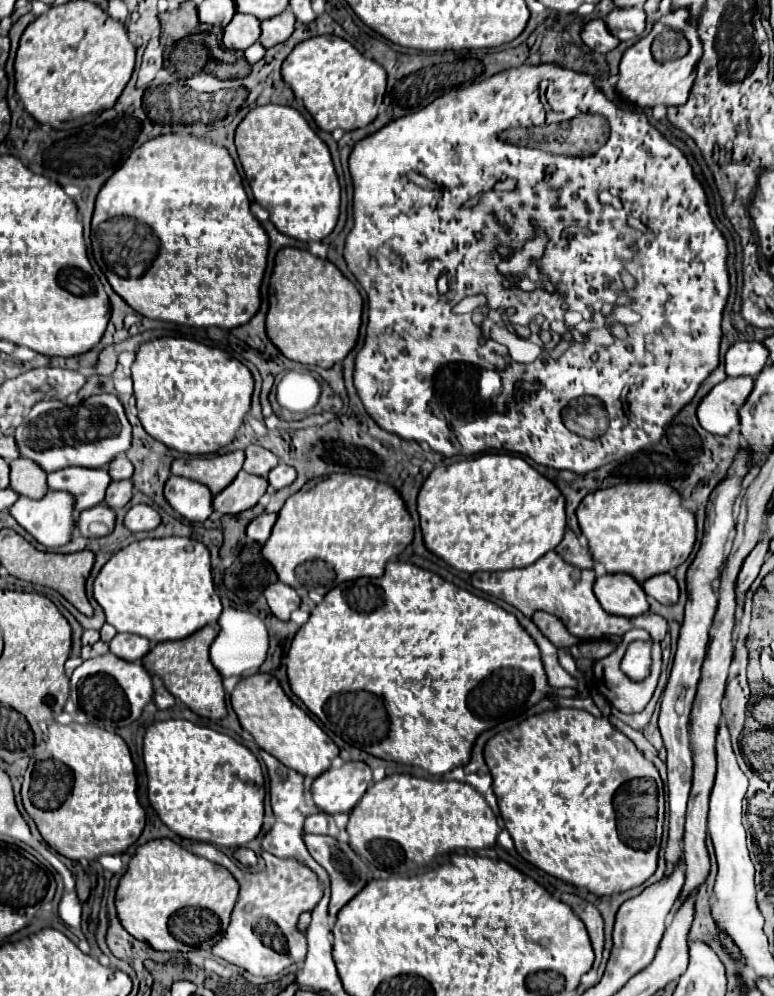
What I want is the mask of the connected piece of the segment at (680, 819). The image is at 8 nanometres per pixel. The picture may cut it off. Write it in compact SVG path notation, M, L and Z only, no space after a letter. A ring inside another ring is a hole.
M742 451L738 455L738 469L732 479L724 479L710 495L708 507L706 507L706 527L704 527L704 539L702 547L692 561L688 569L688 603L686 603L686 617L684 625L680 629L678 639L678 651L674 657L674 667L668 679L668 685L662 693L662 709L660 709L660 733L664 739L664 747L668 751L666 765L668 765L668 803L670 803L670 841L666 847L666 873L672 871L672 865L682 855L682 829L684 829L684 815L686 815L686 801L692 785L692 753L690 753L690 741L688 741L688 729L686 721L692 709L692 701L696 695L696 685L700 681L700 669L706 655L708 645L708 627L712 625L714 609L718 607L718 597L714 593L714 579L718 577L720 567L724 565L724 551L726 543L734 531L736 519L734 519L734 503L738 495L742 493L742 479L750 465L750 455Z

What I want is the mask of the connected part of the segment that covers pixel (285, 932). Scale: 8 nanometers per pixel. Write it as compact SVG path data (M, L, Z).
M194 843L192 851L208 861L214 861L230 869L230 873L234 873L234 877L238 877L240 883L240 897L232 913L230 929L226 931L226 937L222 937L222 941L214 945L212 953L258 977L276 977L284 969L298 965L298 961L286 961L288 949L298 953L306 951L306 939L296 925L298 925L298 917L304 911L314 911L314 907L322 899L318 877L304 865L298 865L298 861L278 859L270 853L264 853L266 869L258 873L250 873L242 869L238 861L222 853L216 845Z

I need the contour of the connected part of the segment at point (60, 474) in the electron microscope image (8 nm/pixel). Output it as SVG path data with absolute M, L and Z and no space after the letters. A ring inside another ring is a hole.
M60 469L48 475L50 491L66 491L74 497L74 511L90 509L104 501L106 485L110 483L106 469Z

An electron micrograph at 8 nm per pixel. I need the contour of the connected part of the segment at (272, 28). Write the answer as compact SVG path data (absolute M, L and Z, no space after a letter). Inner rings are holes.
M286 9L284 13L280 13L278 17L272 17L268 21L262 21L262 35L260 35L260 43L270 49L282 41L286 41L292 31L294 31L294 23L296 17L290 9Z

